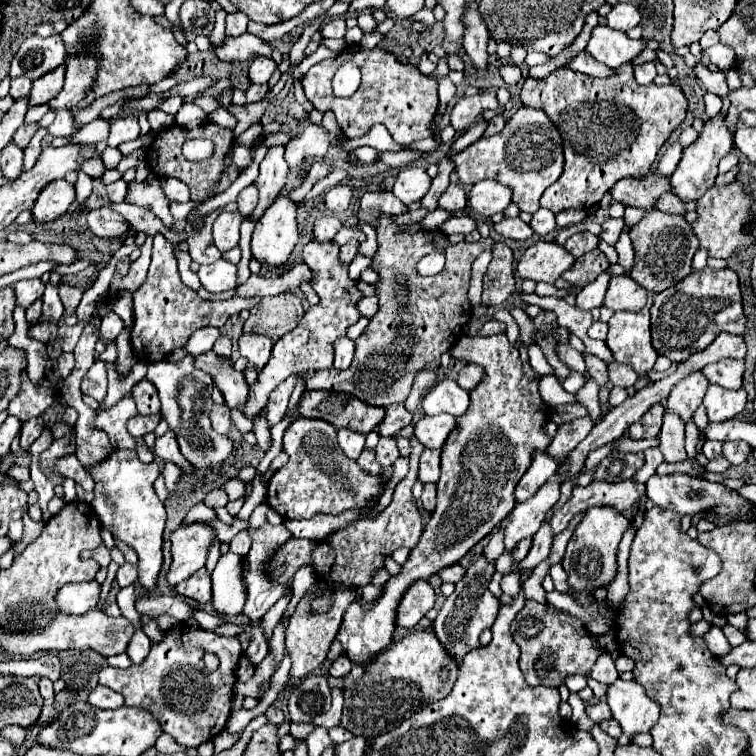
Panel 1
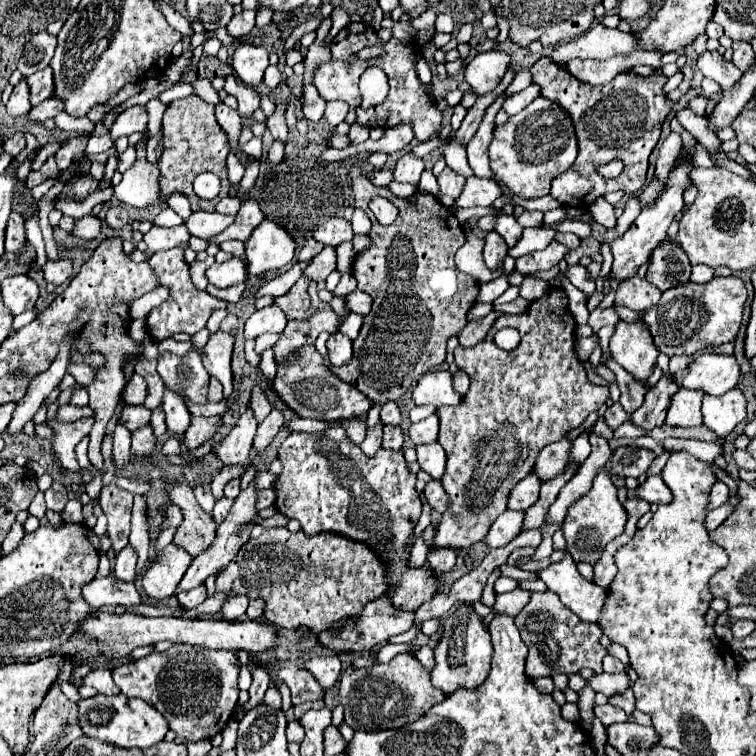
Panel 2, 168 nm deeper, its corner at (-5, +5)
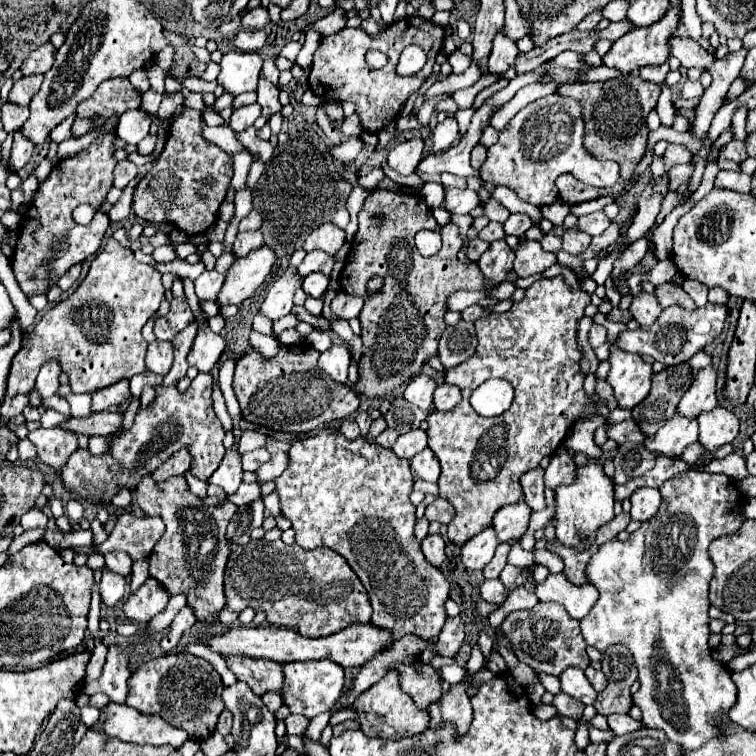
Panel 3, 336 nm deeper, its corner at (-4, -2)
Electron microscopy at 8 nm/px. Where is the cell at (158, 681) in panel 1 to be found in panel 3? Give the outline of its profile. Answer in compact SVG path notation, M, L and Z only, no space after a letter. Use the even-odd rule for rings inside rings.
M172 653L152 659L140 665L128 679L126 705L138 709L144 715L160 715L170 725L180 727L188 733L192 741L204 741L216 731L220 713L224 711L222 685L216 669L202 657L190 653Z

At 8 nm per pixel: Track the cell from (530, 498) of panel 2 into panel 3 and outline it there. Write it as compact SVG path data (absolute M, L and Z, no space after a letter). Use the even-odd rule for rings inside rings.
M520 501L520 503L508 505L508 507L502 507L500 511L496 511L496 515L492 519L492 527L500 535L500 541L508 541L508 539L514 539L514 537L520 537L526 533L530 515L532 515L532 509L528 507L528 503Z

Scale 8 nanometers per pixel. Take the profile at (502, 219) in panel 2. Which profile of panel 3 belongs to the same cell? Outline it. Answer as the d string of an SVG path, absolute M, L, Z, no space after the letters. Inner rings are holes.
M504 239L490 243L488 251L478 259L480 271L484 273L484 277L488 277L486 289L502 283L508 271L512 269L512 263L514 263L514 251L508 247Z

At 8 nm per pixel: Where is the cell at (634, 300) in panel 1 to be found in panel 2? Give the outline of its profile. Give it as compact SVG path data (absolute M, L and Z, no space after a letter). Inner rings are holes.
M633 276L633 278L623 280L619 284L615 304L627 306L627 308L637 310L637 312L647 312L659 302L659 298L661 298L659 288L653 288L653 284L649 284L645 278Z

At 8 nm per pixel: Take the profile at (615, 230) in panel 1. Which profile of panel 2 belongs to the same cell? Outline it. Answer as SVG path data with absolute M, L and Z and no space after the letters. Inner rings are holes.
M603 198L601 200L595 200L591 206L589 206L589 216L593 222L601 224L603 228L613 228L617 218L613 214L613 206L609 202L605 202Z

